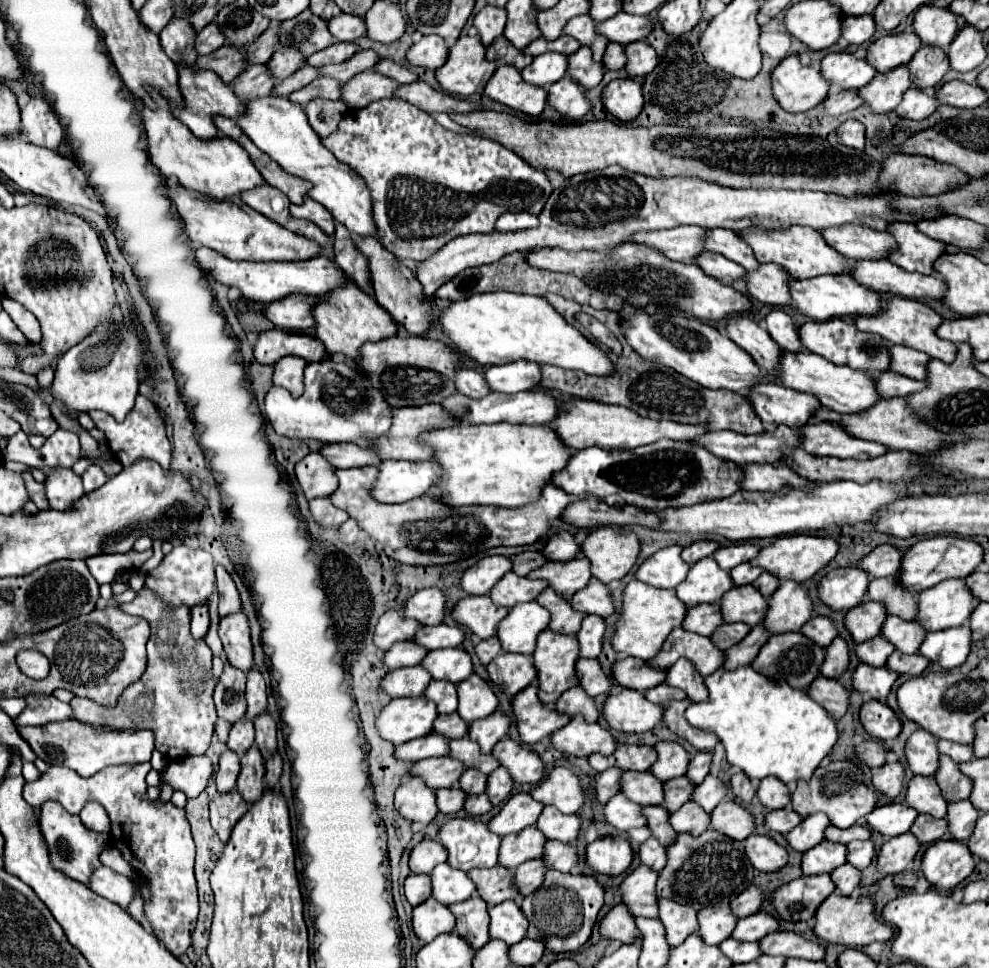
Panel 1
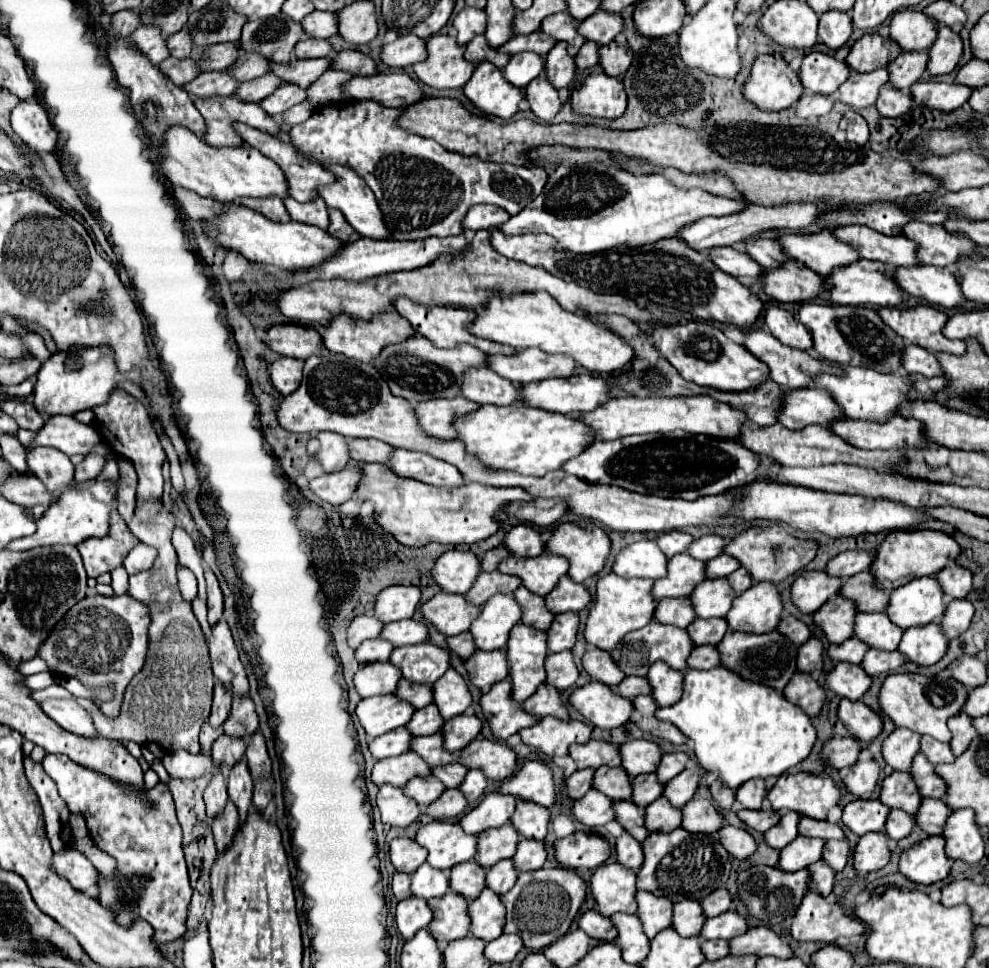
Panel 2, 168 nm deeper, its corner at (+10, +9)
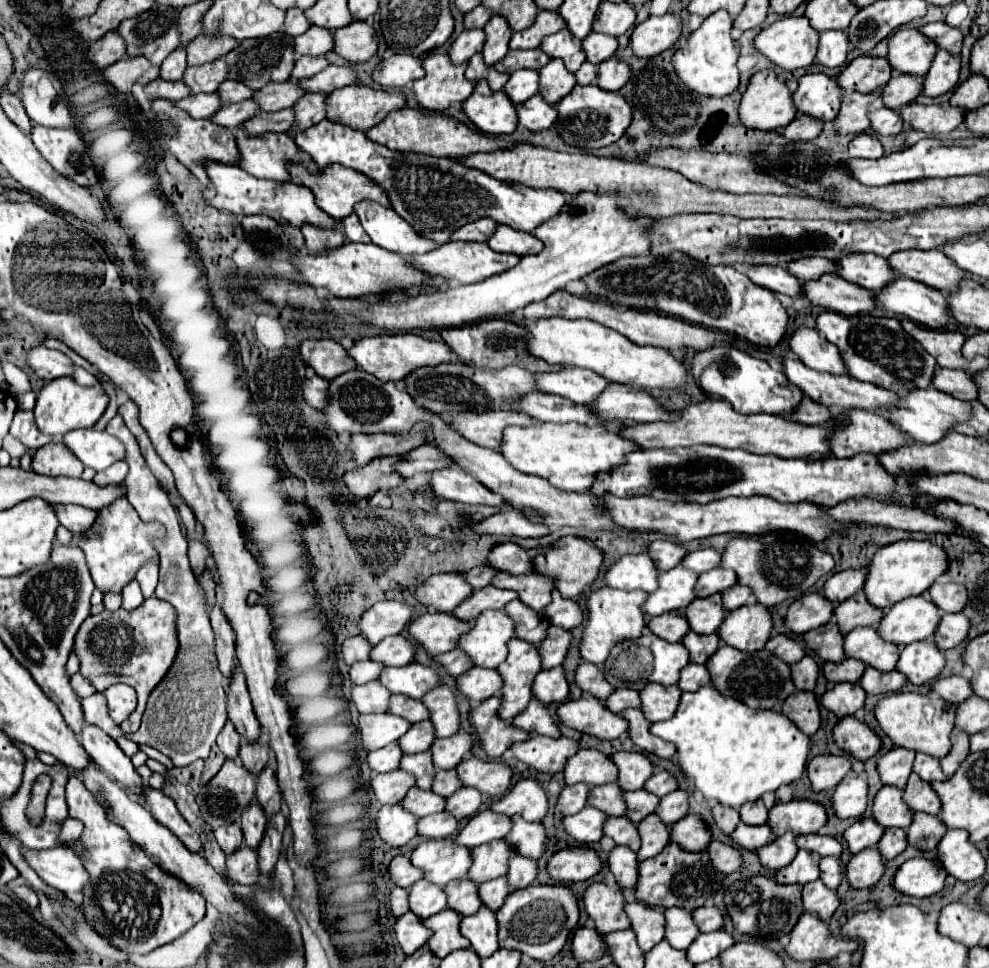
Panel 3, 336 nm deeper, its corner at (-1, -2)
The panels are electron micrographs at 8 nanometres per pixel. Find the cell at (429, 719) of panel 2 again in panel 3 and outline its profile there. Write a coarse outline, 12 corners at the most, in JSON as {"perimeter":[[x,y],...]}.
{"perimeter":[[430,721],[414,723],[404,737],[400,749],[406,755],[428,751],[434,741]]}

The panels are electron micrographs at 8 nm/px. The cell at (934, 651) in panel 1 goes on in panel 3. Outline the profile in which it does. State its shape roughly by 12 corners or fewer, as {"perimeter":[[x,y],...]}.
{"perimeter":[[930,639],[906,645],[896,663],[914,685],[936,679],[944,655]]}

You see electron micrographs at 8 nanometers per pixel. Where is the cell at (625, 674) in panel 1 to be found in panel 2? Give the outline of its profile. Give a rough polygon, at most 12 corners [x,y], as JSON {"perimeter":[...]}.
{"perimeter":[[589,646],[583,668],[591,678],[617,686],[625,678],[611,654]]}

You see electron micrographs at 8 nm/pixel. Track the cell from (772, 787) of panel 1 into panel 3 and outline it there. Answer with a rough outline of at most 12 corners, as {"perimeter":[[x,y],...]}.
{"perimeter":[[762,799],[740,807],[740,821],[746,825],[764,825],[768,809]]}

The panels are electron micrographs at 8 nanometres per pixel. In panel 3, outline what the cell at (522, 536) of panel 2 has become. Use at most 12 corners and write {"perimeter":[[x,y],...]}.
{"perimeter":[[516,543],[496,545],[488,565],[512,575],[532,571],[530,553]]}

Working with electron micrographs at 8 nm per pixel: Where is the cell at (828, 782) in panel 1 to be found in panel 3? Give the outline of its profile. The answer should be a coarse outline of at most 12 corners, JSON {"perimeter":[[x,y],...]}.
{"perimeter":[[794,799],[768,811],[774,835],[818,833],[826,809]]}

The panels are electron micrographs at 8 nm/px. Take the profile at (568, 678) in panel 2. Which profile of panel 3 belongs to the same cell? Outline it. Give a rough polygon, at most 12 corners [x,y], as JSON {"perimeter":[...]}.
{"perimeter":[[562,667],[546,669],[532,683],[532,697],[562,703],[568,681]]}

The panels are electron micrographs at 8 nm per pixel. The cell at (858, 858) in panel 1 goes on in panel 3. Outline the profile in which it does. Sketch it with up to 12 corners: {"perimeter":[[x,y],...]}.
{"perimeter":[[838,857],[820,861],[820,879],[836,889],[844,879]]}

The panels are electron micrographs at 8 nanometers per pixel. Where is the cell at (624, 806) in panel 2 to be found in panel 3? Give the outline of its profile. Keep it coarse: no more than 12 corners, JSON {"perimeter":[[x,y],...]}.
{"perimeter":[[608,817],[604,835],[616,845],[640,849],[640,835],[628,817]]}

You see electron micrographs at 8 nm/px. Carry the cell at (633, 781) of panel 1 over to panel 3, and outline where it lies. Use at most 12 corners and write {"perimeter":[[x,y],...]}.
{"perimeter":[[616,783],[592,787],[588,805],[608,817],[626,813]]}

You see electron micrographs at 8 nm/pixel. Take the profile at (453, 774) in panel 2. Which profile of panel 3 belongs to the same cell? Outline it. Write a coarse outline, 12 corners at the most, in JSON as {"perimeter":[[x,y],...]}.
{"perimeter":[[436,771],[432,791],[450,797],[460,789],[456,771]]}

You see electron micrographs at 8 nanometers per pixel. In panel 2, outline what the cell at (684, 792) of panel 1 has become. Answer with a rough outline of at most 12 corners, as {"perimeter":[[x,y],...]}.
{"perimeter":[[657,774],[633,780],[633,802],[647,808],[663,796]]}

